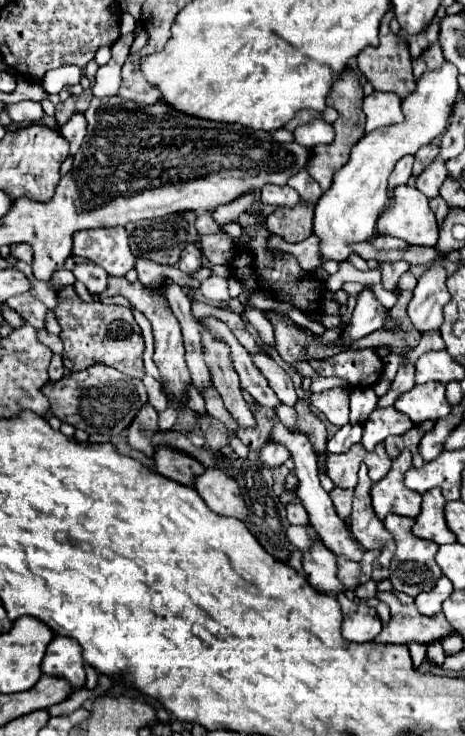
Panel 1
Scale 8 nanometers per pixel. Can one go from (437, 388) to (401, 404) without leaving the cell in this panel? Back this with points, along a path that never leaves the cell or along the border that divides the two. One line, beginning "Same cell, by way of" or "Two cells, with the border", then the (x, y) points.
Same cell, by way of (434, 403)

